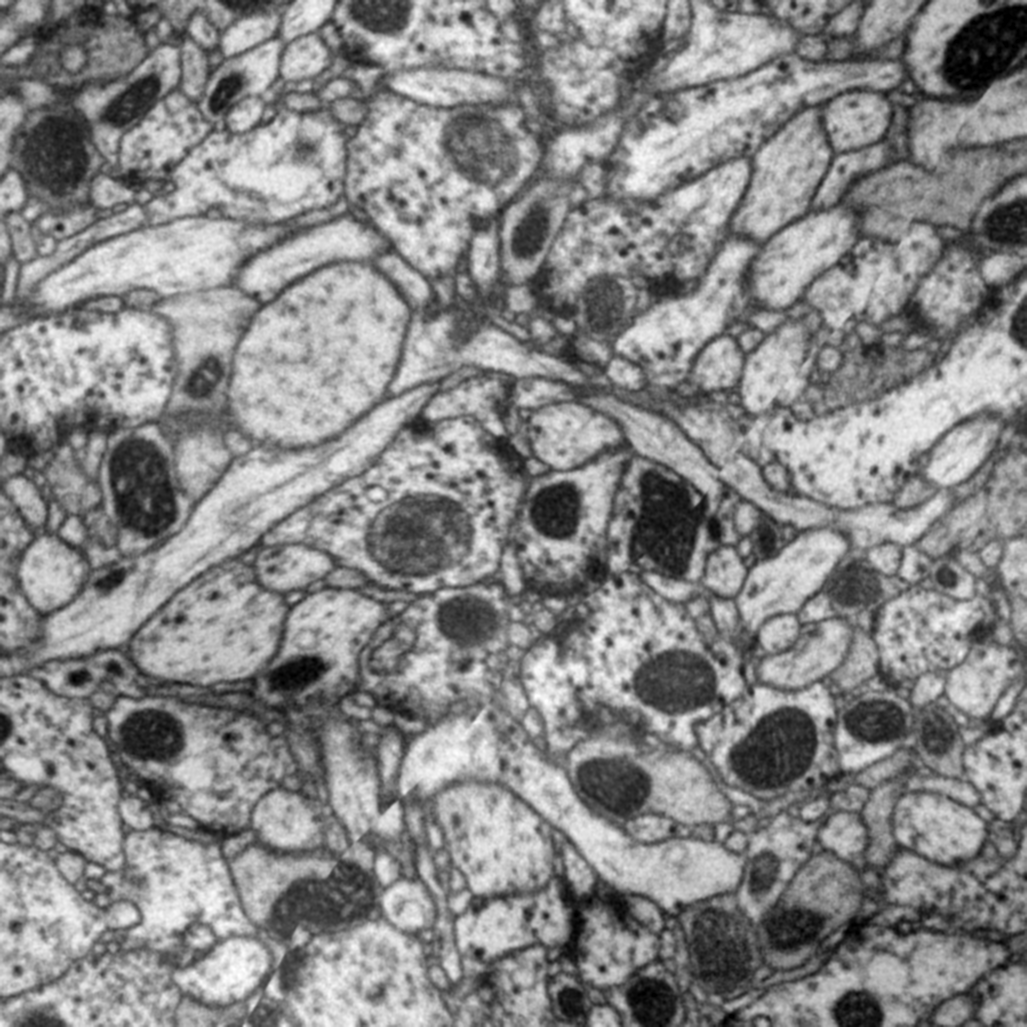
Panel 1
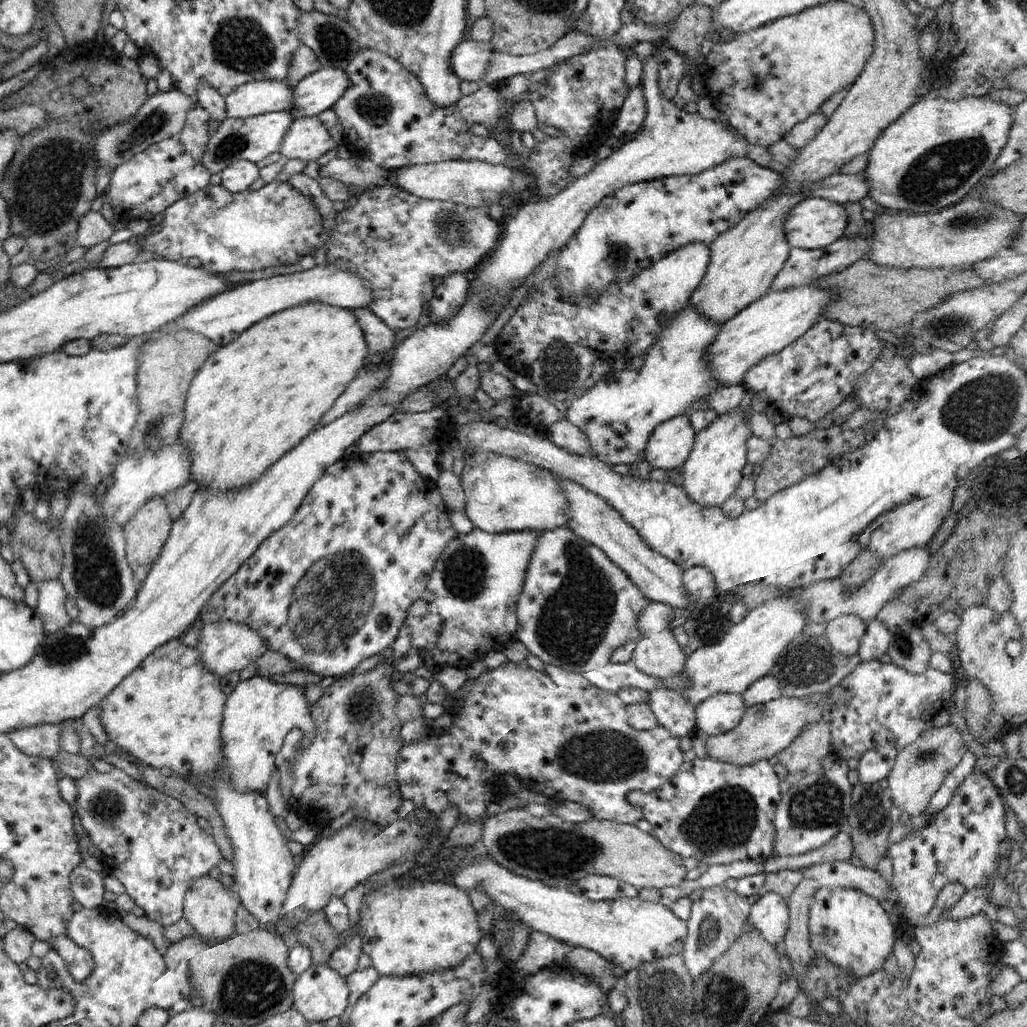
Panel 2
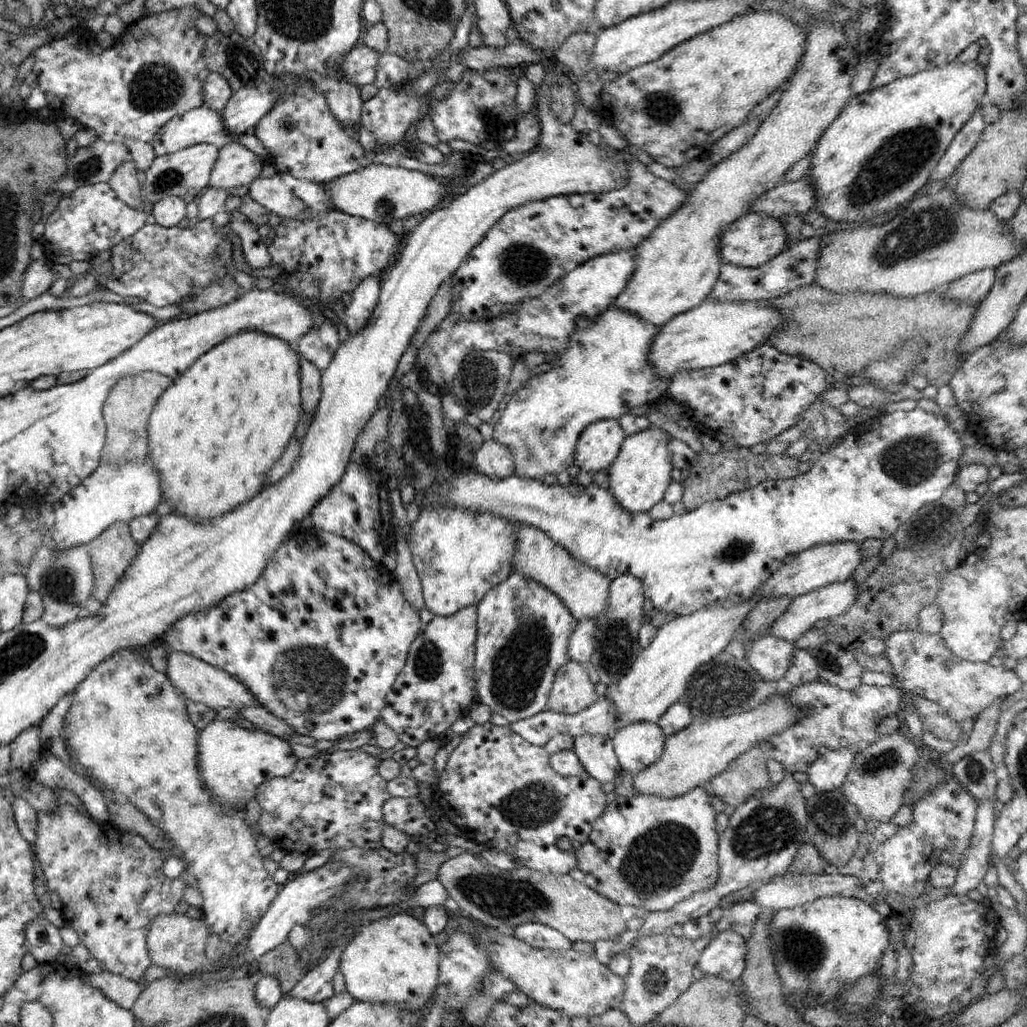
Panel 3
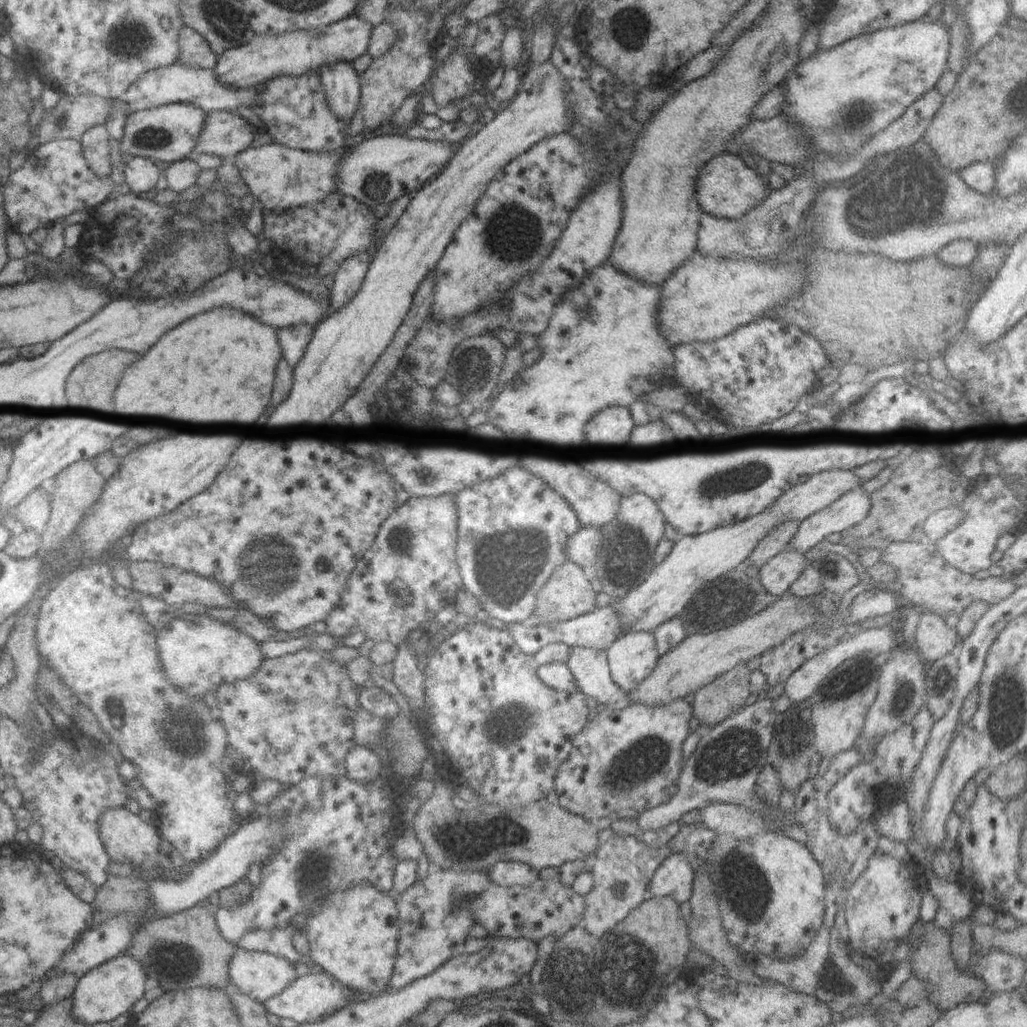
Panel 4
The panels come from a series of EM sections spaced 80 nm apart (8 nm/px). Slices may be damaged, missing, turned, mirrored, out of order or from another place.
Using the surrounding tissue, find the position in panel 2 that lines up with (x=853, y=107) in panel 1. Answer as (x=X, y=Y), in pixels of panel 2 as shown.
(x=807, y=215)

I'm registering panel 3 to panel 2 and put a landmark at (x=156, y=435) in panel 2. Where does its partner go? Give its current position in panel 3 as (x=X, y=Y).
(x=121, y=461)

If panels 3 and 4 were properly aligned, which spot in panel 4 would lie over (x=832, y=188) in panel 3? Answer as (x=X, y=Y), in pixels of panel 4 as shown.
(x=796, y=138)

